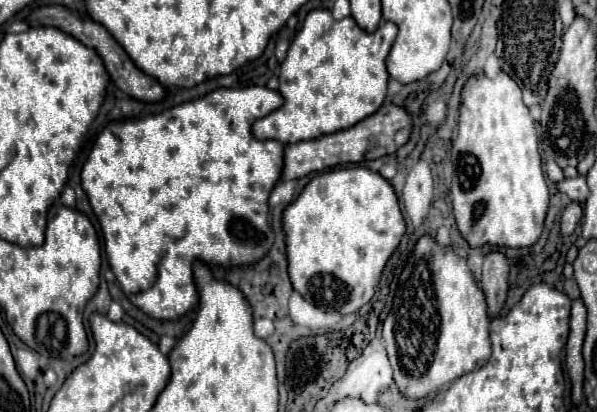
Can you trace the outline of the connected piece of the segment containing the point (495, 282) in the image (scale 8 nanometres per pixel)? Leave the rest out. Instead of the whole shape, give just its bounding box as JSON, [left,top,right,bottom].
[480,251,508,317]

